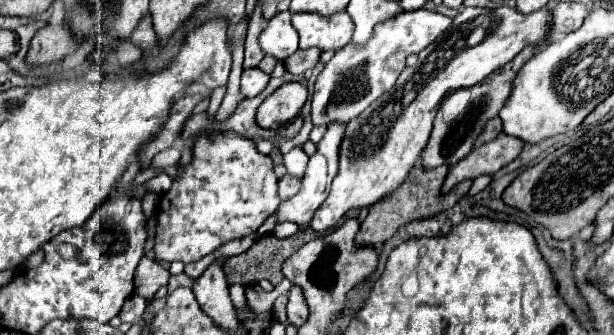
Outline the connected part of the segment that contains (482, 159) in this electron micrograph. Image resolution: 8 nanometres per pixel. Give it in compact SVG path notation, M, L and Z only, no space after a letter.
M501 132L497 138L477 146L473 152L469 152L469 156L451 166L443 184L443 192L449 192L455 184L467 178L477 178L479 174L495 174L505 164L513 162L521 154L521 150L521 138Z

